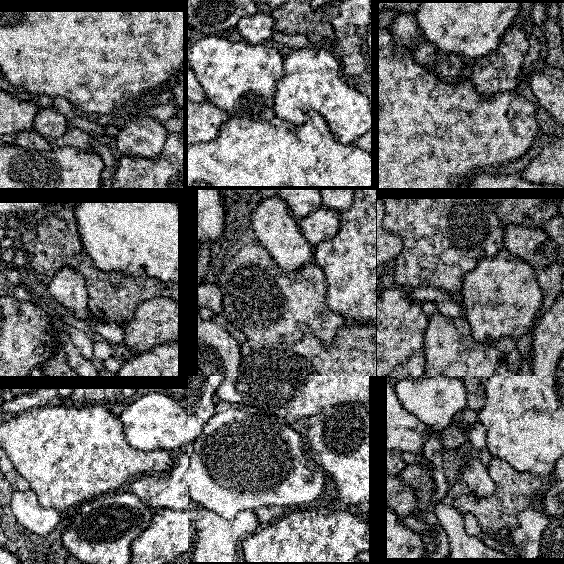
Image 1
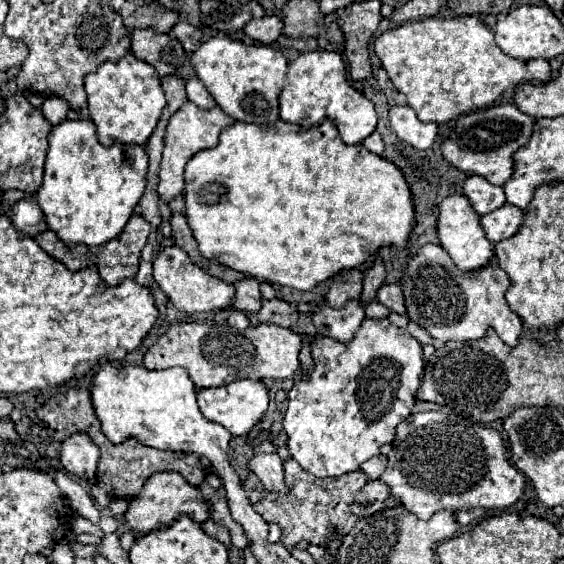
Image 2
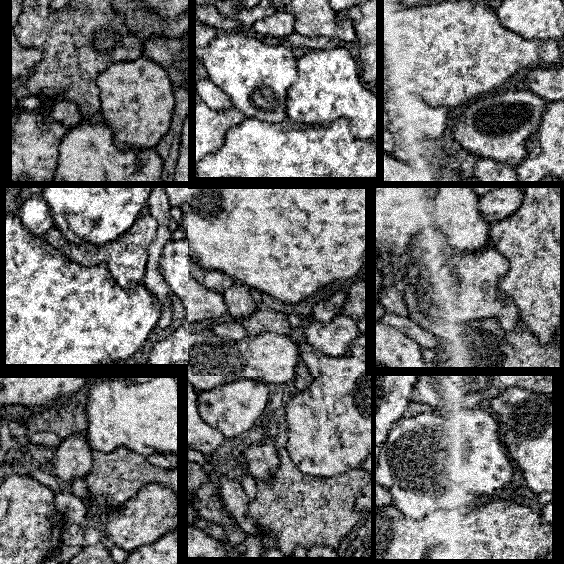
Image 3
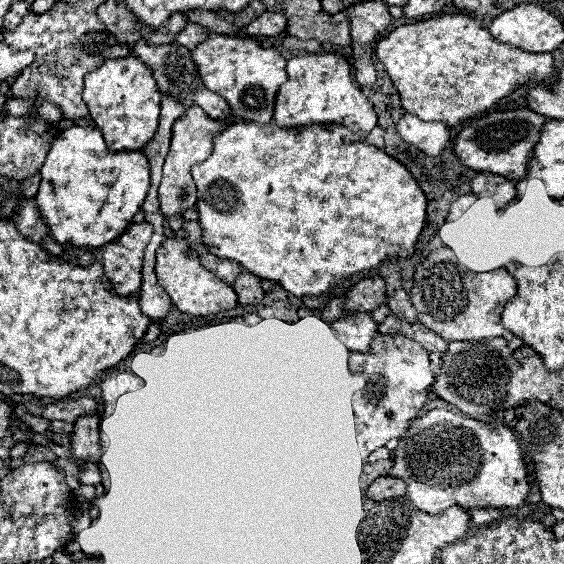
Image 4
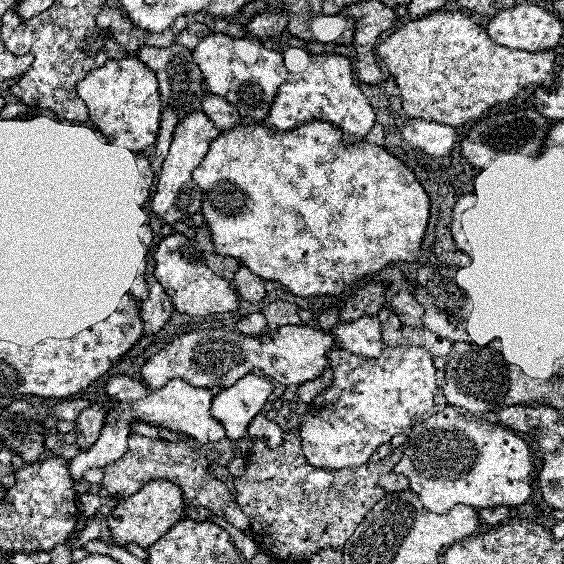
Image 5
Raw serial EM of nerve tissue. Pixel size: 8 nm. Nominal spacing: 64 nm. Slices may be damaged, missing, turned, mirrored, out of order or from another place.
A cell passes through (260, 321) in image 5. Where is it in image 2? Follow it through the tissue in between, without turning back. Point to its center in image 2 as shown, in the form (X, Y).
(236, 319)

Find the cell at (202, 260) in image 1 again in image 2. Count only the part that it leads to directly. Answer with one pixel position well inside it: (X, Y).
(374, 277)

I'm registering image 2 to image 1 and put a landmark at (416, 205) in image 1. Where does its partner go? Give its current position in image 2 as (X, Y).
(40, 7)

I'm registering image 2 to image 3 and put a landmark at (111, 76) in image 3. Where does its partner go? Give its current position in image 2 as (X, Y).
(99, 75)

